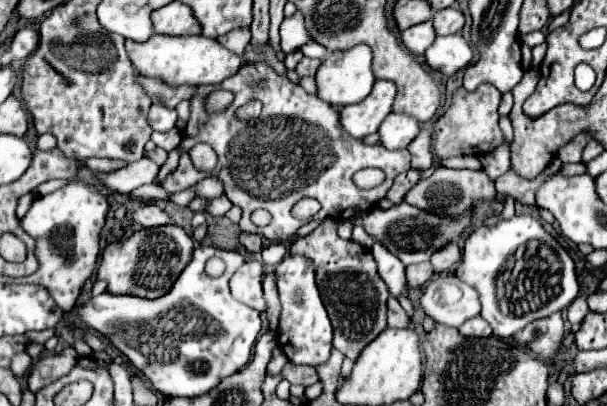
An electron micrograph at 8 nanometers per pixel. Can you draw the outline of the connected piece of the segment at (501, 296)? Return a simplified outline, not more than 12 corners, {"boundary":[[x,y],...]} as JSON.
{"boundary":[[538,218],[472,231],[456,276],[500,338],[578,296]]}

